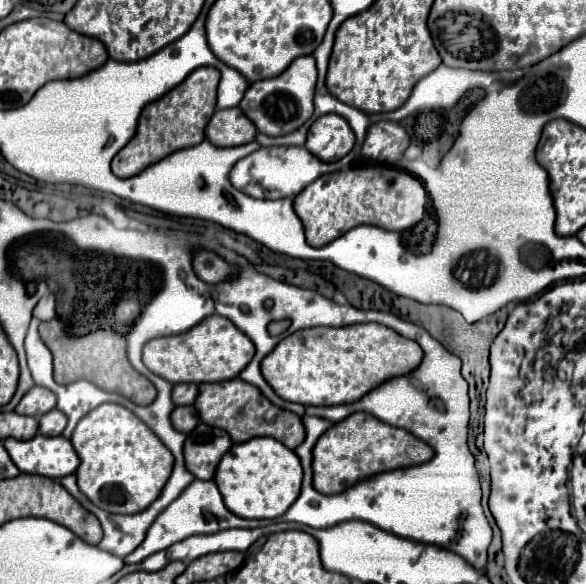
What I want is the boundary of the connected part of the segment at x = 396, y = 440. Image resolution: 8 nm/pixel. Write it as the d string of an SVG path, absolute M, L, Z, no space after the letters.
M353 413L343 421L331 425L313 447L313 487L319 493L333 495L349 489L357 481L375 473L393 471L399 467L411 467L425 463L433 457L433 449L407 433L405 429L391 427L369 413Z

